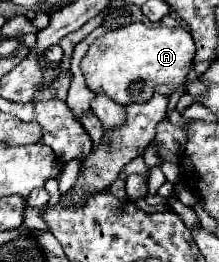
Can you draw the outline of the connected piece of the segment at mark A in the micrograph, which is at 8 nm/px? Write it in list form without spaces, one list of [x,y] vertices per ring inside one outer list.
[[[133,22],[115,30],[109,30],[101,34],[87,50],[85,58],[81,60],[81,70],[87,82],[87,88],[91,92],[103,92],[111,100],[119,102],[121,106],[127,106],[131,102],[147,102],[155,92],[171,94],[179,86],[185,86],[185,74],[189,72],[195,56],[195,44],[191,34],[185,28],[147,28],[143,22]]]

